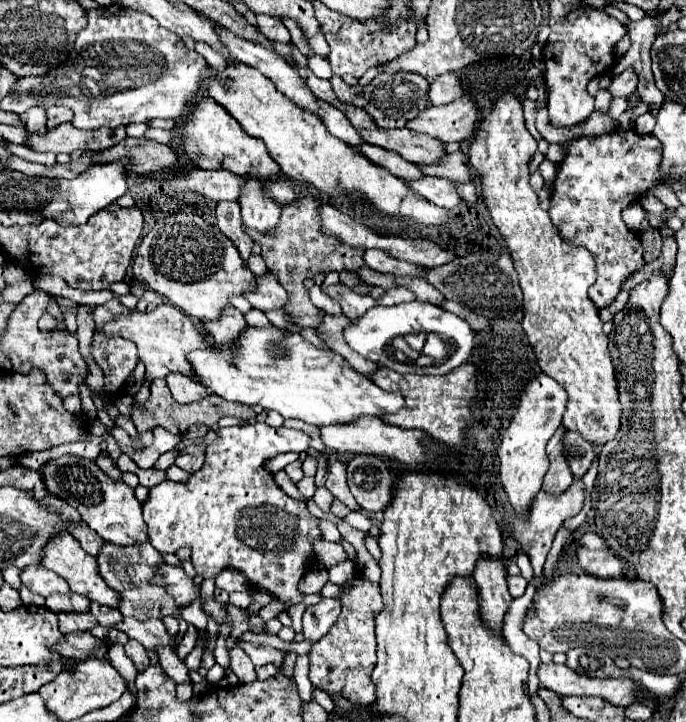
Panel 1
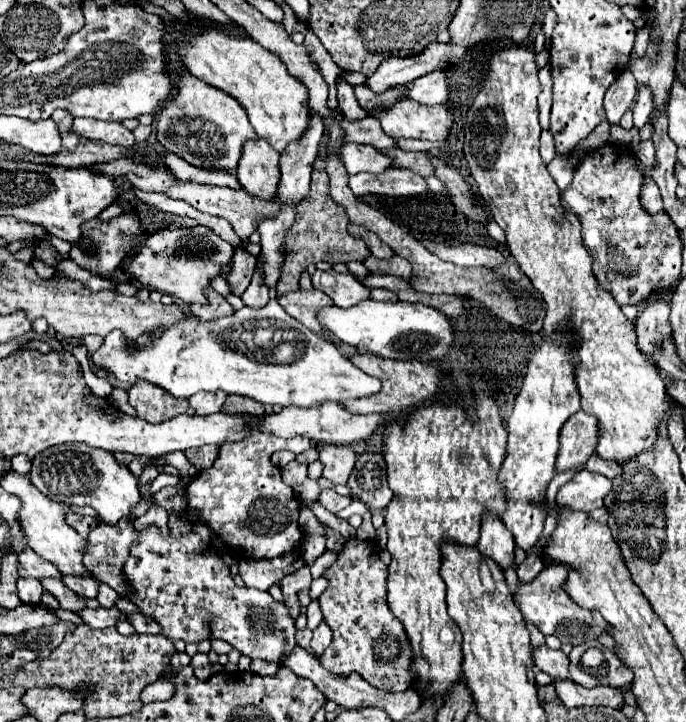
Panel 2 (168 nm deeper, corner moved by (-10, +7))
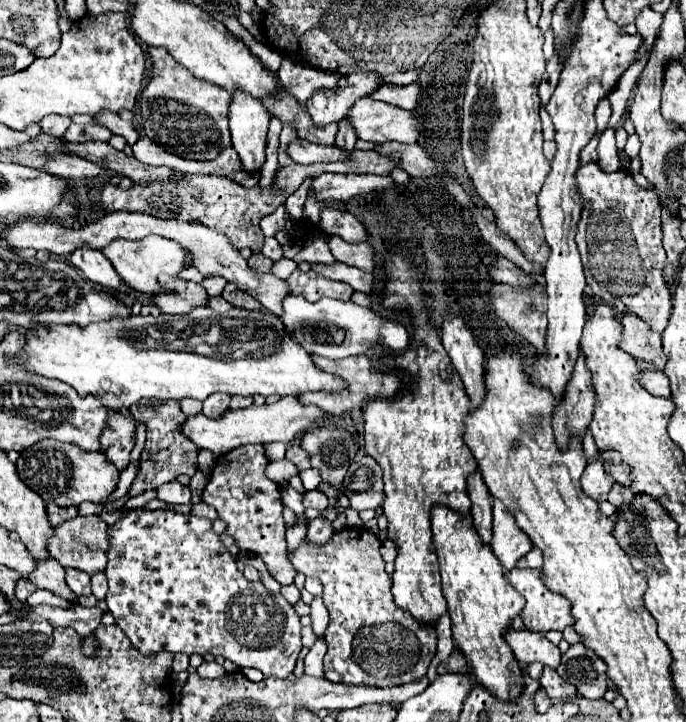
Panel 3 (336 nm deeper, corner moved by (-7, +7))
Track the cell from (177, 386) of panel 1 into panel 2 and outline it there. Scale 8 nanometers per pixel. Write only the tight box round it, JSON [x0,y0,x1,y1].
[189,390,225,416]

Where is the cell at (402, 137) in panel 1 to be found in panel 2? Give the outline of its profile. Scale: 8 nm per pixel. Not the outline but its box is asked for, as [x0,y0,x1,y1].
[343,116,397,150]

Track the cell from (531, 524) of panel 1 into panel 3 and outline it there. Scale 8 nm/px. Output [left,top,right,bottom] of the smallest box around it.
[582,460,614,502]

